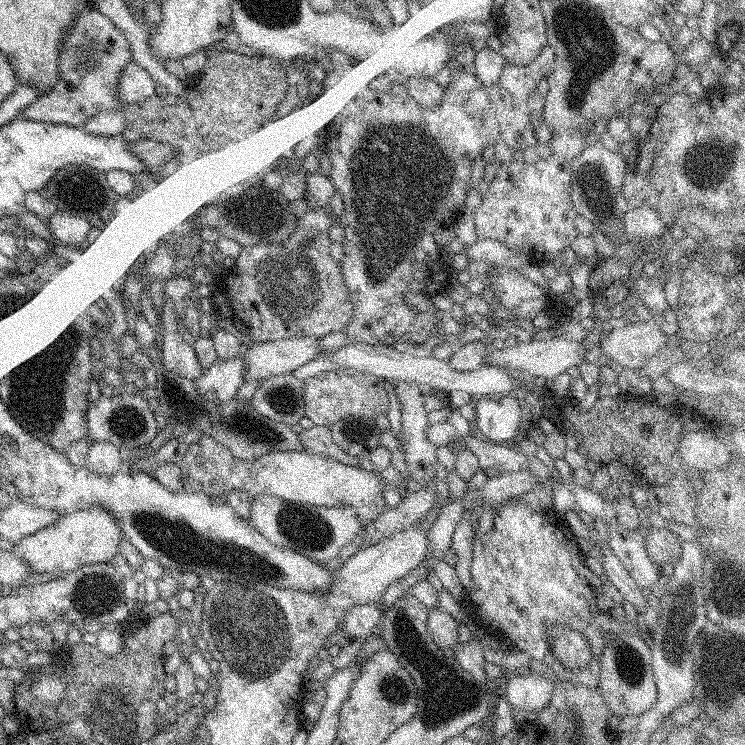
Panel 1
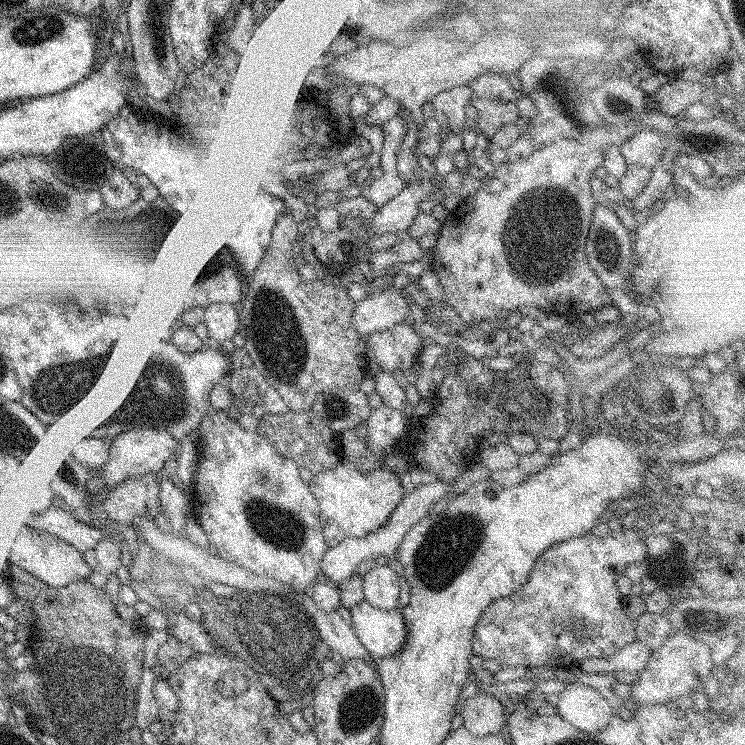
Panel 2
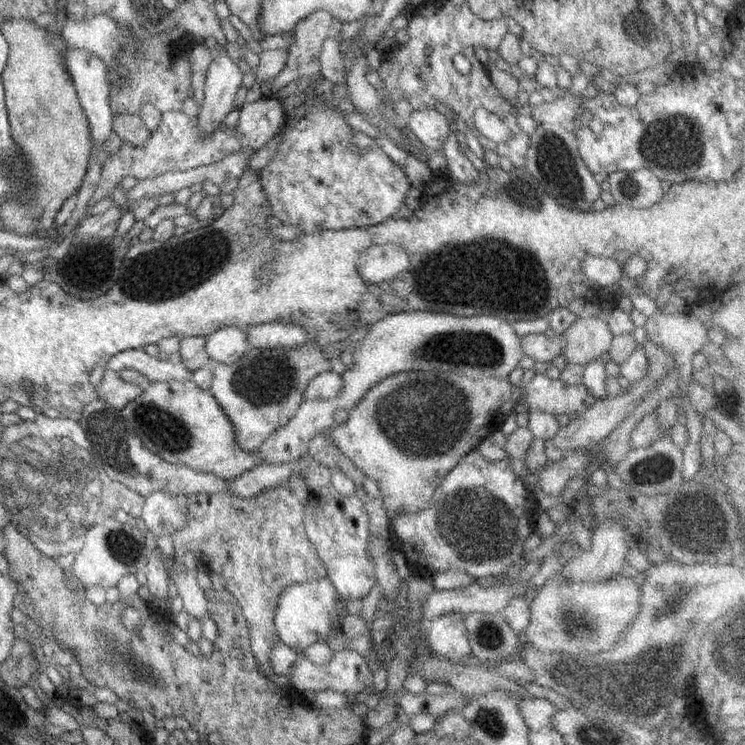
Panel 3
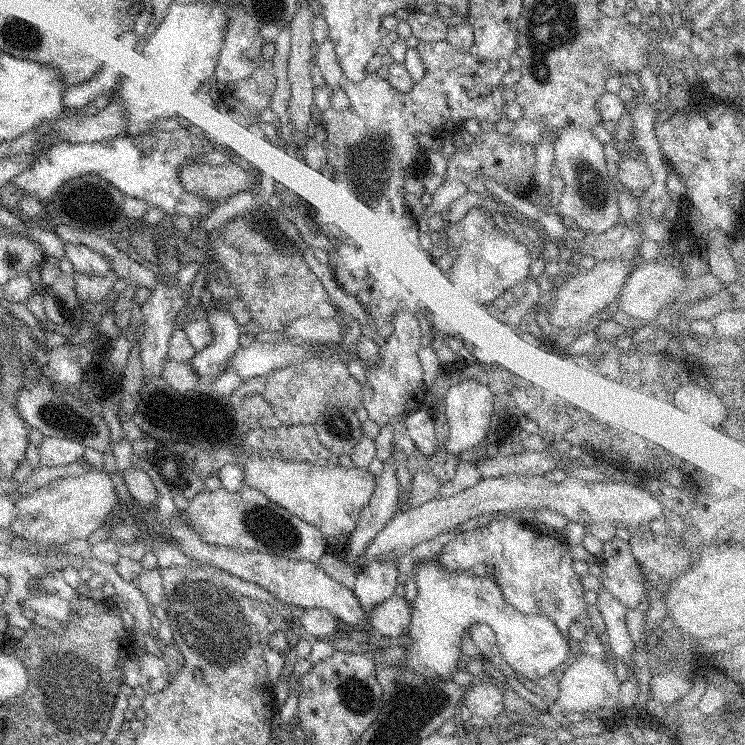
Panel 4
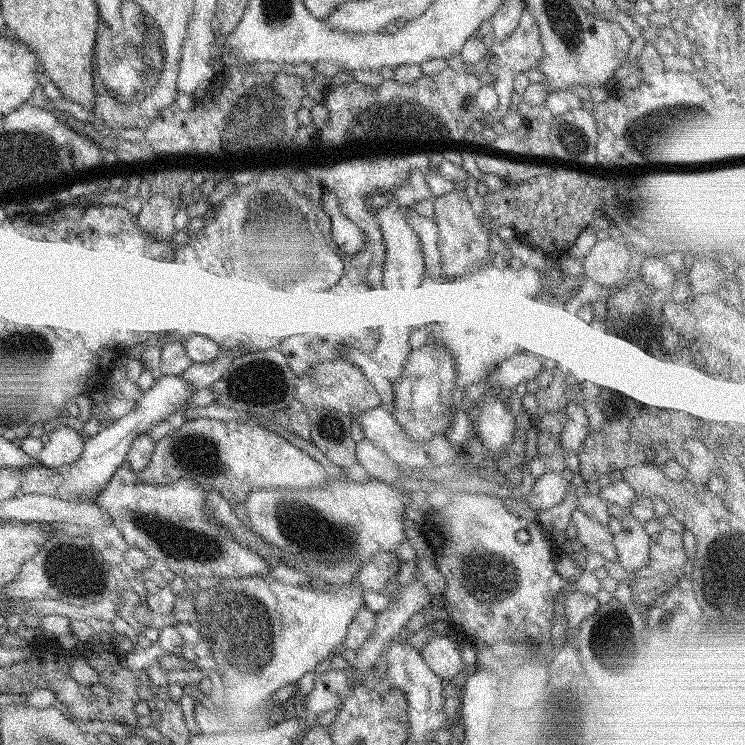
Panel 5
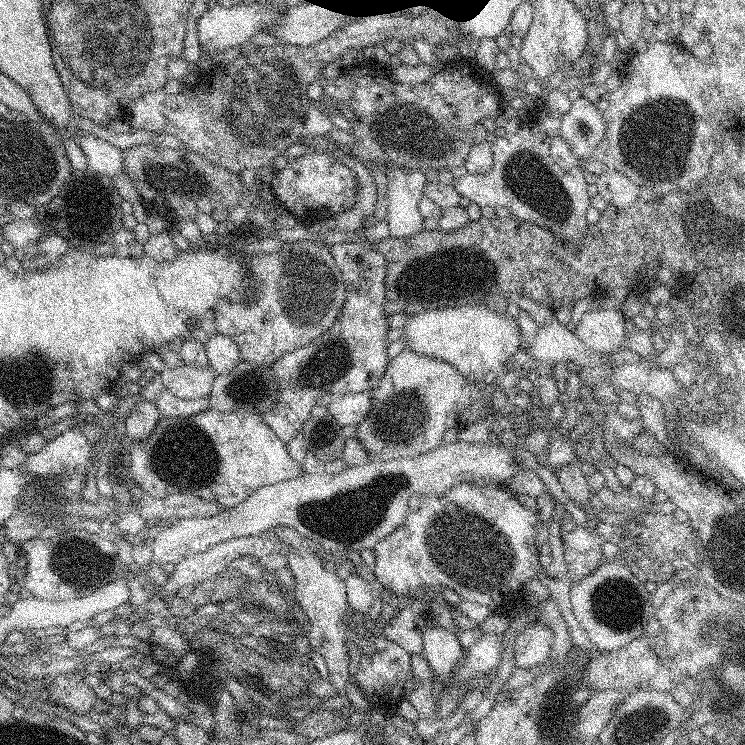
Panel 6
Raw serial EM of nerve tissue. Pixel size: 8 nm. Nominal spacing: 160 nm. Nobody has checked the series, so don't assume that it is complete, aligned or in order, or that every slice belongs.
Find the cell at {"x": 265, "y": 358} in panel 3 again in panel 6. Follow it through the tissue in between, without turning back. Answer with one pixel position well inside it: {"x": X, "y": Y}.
{"x": 348, "y": 356}

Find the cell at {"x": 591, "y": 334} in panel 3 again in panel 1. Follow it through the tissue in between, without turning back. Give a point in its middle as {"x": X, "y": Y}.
{"x": 631, "y": 346}

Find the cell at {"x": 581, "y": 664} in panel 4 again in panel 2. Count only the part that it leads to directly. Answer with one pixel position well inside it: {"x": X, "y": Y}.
{"x": 582, "y": 708}

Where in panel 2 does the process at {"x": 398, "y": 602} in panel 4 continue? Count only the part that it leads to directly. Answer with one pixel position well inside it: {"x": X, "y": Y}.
{"x": 380, "y": 588}

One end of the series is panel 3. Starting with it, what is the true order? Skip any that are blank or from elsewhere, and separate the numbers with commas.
3, 6, 5, 1, 4, 2

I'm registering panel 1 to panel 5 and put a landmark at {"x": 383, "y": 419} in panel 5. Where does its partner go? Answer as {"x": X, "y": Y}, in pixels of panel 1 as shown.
{"x": 405, "y": 418}

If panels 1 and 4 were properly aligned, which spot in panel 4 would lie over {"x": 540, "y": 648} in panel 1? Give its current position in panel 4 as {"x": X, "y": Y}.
{"x": 508, "y": 645}

